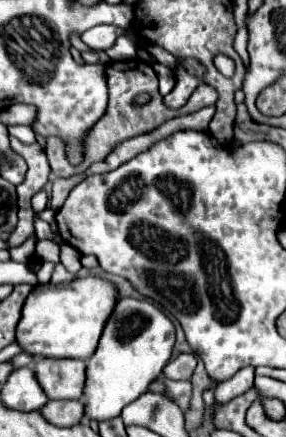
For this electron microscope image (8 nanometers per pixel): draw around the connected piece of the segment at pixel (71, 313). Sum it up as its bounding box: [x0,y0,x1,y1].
[17,276,117,360]

